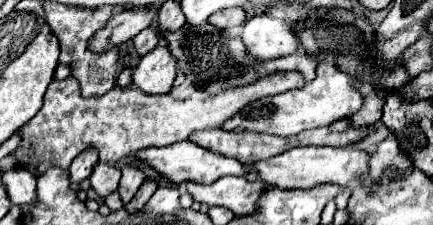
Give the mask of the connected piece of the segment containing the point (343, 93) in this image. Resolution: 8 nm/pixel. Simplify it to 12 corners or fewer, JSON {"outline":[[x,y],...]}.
{"outline":[[321,62],[303,88],[255,100],[223,130],[295,136],[353,116],[363,96]]}

